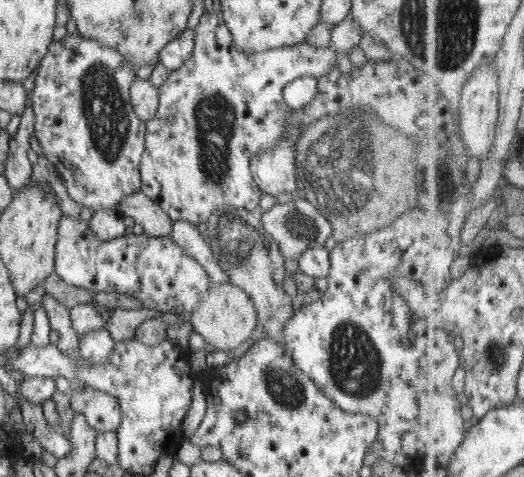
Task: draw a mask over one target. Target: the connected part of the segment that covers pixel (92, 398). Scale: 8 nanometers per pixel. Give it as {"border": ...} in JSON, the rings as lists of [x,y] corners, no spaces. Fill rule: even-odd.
{"border":[[[89,386],[71,389],[73,412],[85,416],[90,427],[98,433],[116,431],[121,423],[121,406],[118,399]]]}

